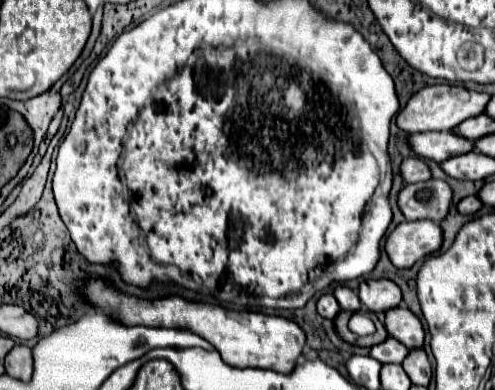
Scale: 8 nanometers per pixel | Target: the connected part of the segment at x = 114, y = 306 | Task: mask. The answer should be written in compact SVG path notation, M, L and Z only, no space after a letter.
M101 280L89 282L83 290L87 300L97 308L107 308L123 324L145 324L145 326L165 326L165 328L187 328L215 346L221 358L235 368L267 368L281 374L291 374L295 370L297 358L305 346L305 332L291 320L281 316L267 316L259 312L235 312L223 310L221 306L187 302L179 296L161 298L155 302L137 300L117 292L113 286L103 284Z

